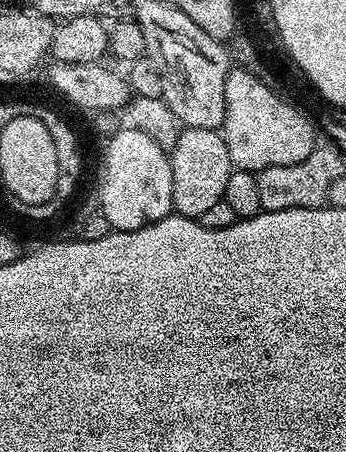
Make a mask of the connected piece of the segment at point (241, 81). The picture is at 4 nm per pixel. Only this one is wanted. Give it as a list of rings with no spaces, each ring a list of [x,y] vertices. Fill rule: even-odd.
[[[233,66],[226,77],[226,113],[222,134],[233,168],[261,171],[270,165],[298,165],[318,145],[312,123],[295,107],[295,102],[271,91],[249,71]]]

